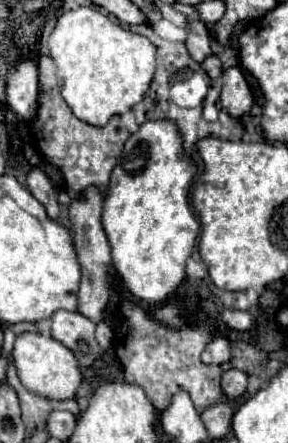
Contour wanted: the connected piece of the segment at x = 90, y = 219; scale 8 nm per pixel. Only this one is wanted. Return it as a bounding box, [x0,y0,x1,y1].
[70,187,112,323]

